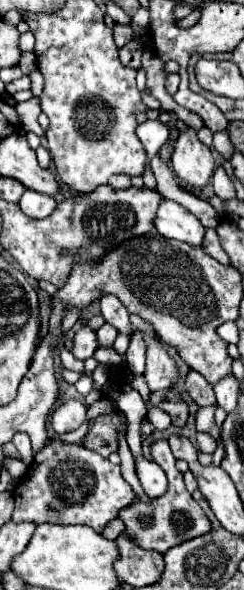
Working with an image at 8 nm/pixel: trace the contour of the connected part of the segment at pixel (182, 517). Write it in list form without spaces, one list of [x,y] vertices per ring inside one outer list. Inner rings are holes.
[[[159,438],[151,444],[151,456],[153,456],[153,462],[157,462],[165,470],[165,474],[169,478],[169,490],[161,498],[153,500],[151,506],[147,506],[147,504],[139,506],[139,502],[135,502],[135,504],[123,508],[119,512],[119,518],[125,522],[125,528],[127,528],[129,536],[135,538],[139,546],[143,546],[147,550],[151,548],[151,550],[157,550],[157,552],[165,554],[171,546],[177,546],[185,540],[191,540],[195,536],[201,536],[201,534],[209,532],[211,522],[207,520],[201,506],[193,500],[193,496],[185,490],[183,474],[175,468],[175,456],[173,456],[173,452],[169,448],[169,442],[165,438]],[[145,516],[151,518],[149,524],[141,522],[141,518],[145,518]]]

